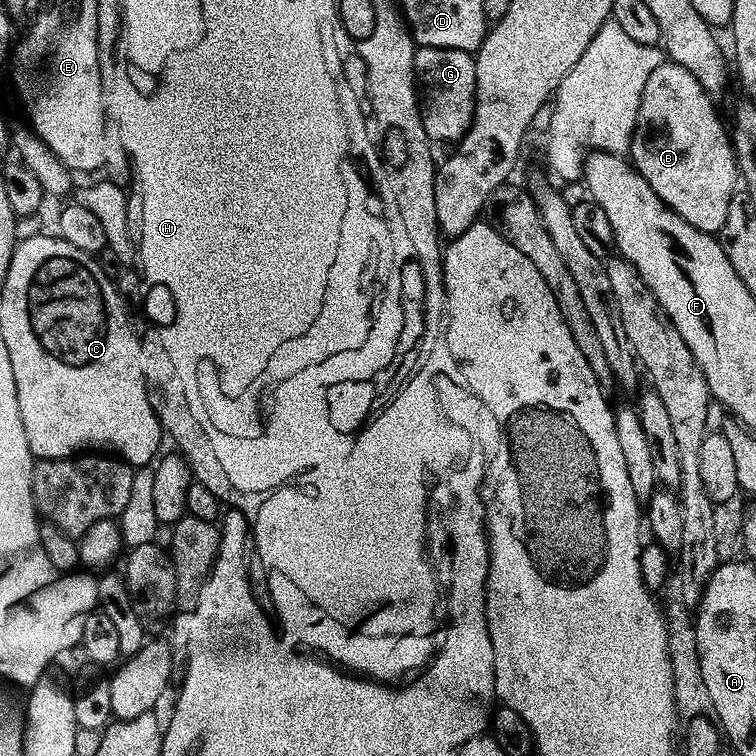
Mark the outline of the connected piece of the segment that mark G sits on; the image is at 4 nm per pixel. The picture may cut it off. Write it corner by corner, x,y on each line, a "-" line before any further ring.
417,47
416,75
426,82
424,129
434,142
458,142
471,128
476,114
477,74
475,57
466,51
448,47

